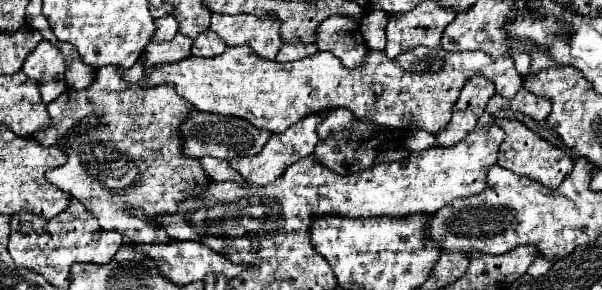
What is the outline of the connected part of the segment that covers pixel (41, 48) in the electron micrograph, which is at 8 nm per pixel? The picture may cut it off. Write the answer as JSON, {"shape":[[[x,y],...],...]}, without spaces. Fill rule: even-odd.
{"shape":[[[48,41],[38,43],[38,47],[28,55],[22,71],[38,83],[46,105],[66,89],[62,53]]]}

